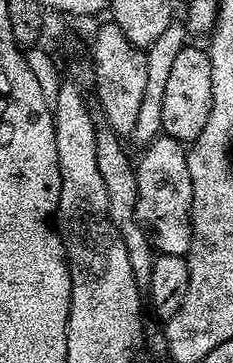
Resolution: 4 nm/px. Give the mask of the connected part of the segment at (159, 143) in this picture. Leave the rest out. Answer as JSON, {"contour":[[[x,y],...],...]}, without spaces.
{"contour":[[[160,134],[151,142],[144,144],[141,160],[136,160],[137,169],[137,221],[149,232],[153,246],[160,254],[188,256],[193,240],[193,198],[191,197],[191,173],[187,173],[187,147],[179,139]]]}

